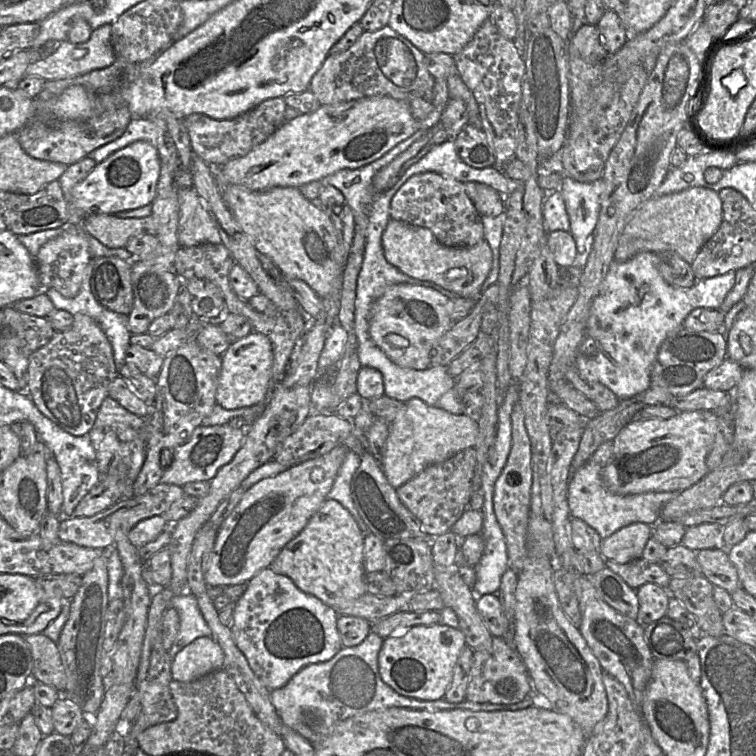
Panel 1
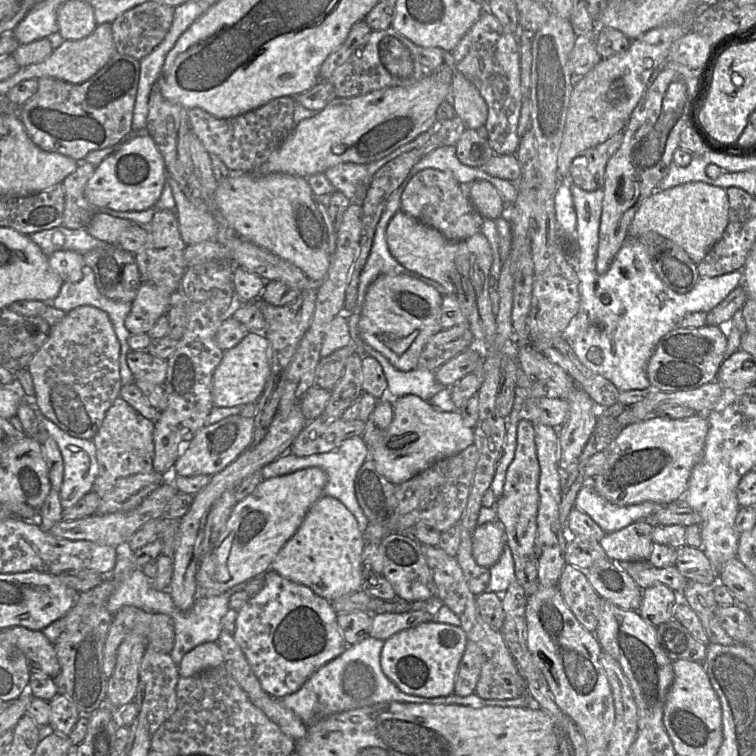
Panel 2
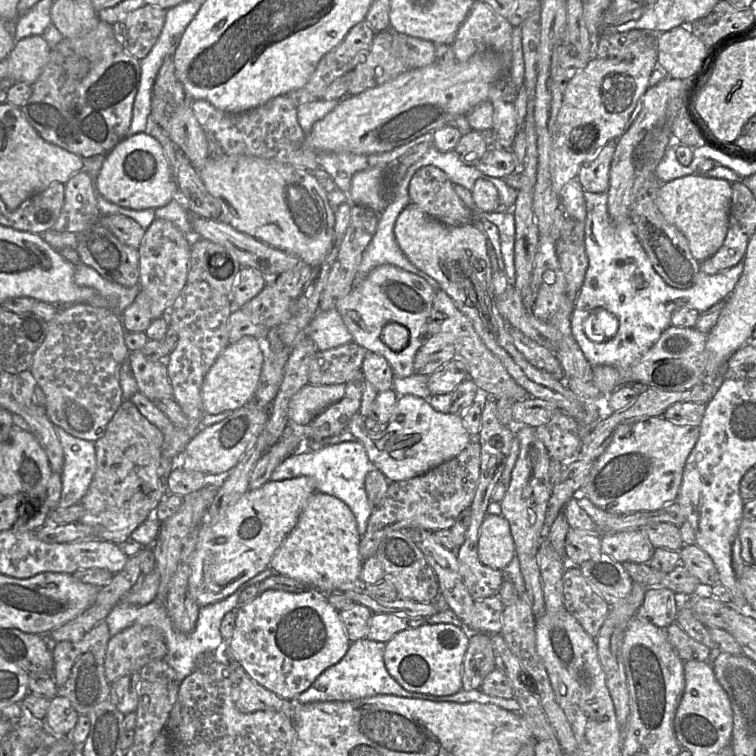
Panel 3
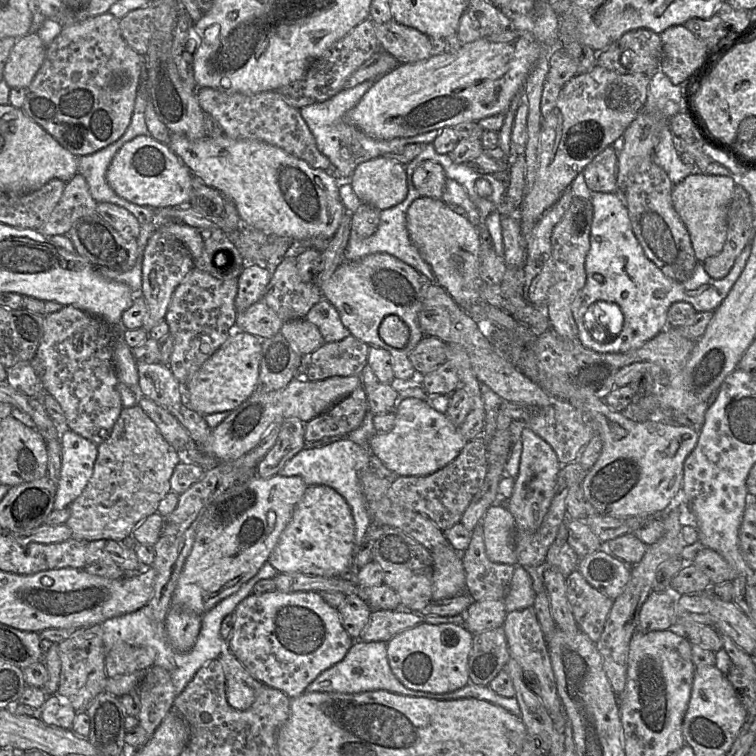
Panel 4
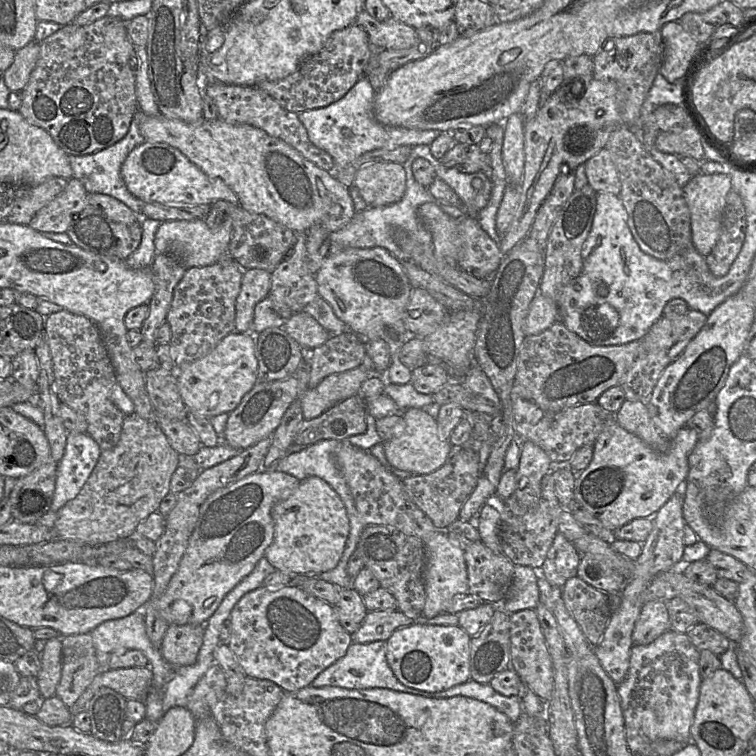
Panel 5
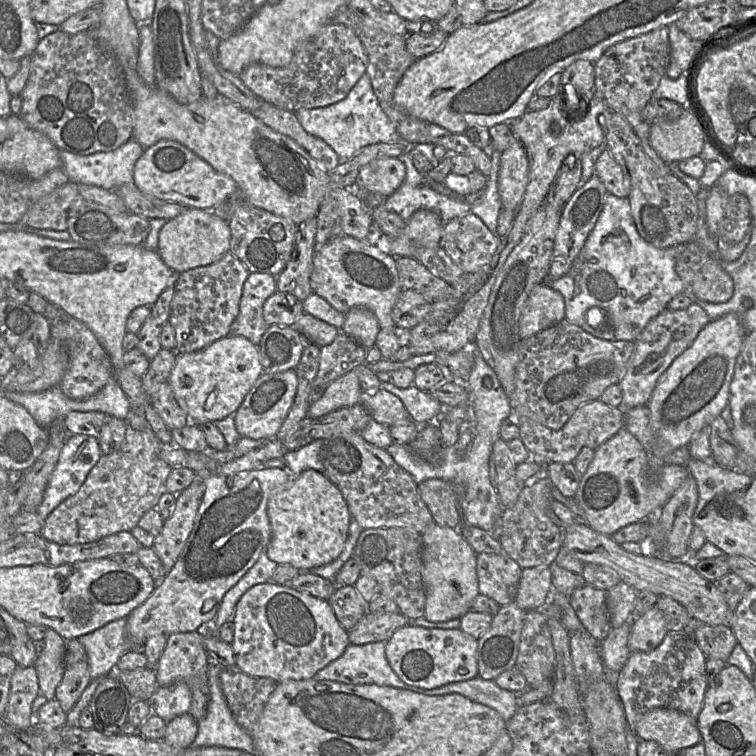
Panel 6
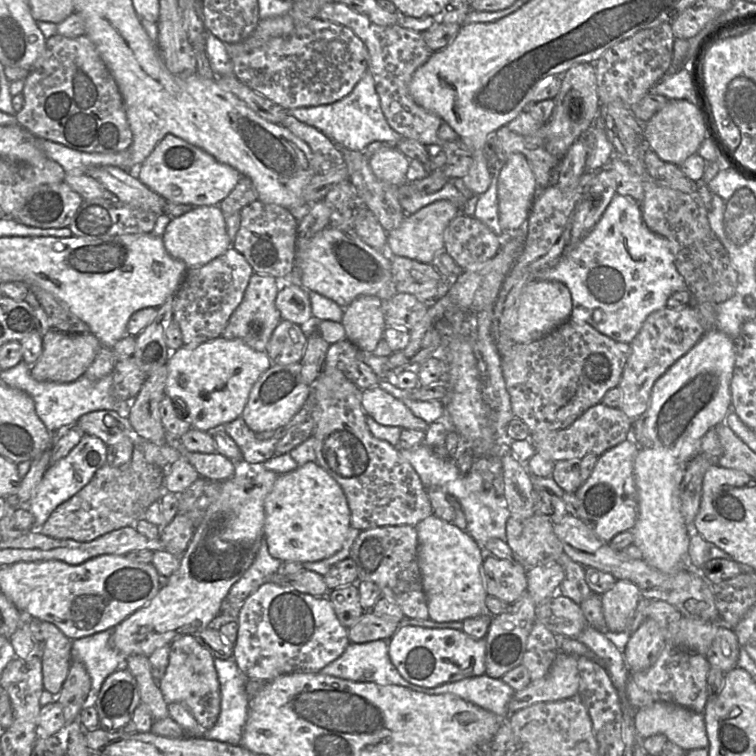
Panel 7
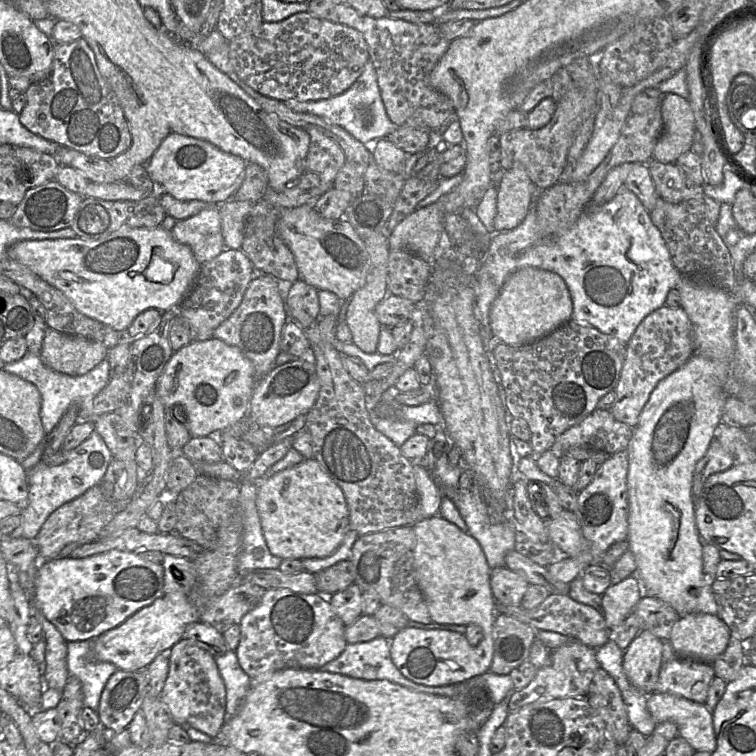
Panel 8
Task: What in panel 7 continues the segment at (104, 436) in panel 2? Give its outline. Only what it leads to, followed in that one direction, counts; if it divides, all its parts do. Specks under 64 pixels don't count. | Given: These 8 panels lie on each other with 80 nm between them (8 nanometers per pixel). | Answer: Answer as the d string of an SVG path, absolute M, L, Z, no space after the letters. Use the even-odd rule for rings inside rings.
M134 438L134 448L129 463L121 467L112 467L107 464L102 466L85 487L60 504L50 514L40 529L31 531L39 531L53 539L89 542L114 530L133 526L140 518L143 518L149 506L155 501L159 501L165 492L164 480L167 469L152 465L146 461L141 448L142 441L147 440Z

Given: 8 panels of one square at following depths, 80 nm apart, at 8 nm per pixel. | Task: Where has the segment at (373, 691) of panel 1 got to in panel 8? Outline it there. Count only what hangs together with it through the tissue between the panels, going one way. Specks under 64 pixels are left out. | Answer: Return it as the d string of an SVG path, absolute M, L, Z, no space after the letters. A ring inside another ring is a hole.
M384 637L348 643L345 650L321 670L363 680L389 680L417 692L427 691L427 686L402 675L391 659L390 641Z

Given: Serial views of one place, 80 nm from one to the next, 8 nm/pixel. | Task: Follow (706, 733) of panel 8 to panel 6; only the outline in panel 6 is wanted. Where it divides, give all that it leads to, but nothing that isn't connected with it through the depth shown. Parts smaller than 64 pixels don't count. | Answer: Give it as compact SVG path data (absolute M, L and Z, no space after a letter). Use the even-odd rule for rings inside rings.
M654 708L646 712L636 723L634 732L640 741L653 740L659 744L662 752L668 753L677 753L682 749L702 743L702 736L697 726L696 719L684 714L683 712L669 708Z

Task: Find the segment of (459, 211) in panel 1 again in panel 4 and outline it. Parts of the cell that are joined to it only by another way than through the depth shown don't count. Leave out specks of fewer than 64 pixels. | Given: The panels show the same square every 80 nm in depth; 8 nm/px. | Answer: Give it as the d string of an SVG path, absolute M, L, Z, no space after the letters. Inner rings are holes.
M429 160L421 162L412 174L413 186L420 197L441 200L446 180L443 168Z

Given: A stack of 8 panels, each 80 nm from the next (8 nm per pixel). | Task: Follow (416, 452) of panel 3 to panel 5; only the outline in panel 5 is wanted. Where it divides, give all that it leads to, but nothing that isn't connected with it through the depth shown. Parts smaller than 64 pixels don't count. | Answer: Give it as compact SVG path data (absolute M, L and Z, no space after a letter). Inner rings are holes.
M409 408L400 412L405 421L405 431L399 437L382 442L388 461L395 468L414 475L428 475L437 471L451 457L454 447L440 437L437 420L423 409Z

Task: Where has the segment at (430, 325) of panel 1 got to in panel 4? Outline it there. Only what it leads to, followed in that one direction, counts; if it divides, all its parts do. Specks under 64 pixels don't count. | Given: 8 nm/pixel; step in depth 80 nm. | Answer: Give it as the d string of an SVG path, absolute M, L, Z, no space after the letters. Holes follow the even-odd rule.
M374 253L357 261L343 261L334 270L331 276L320 285L322 298L330 302L338 311L342 324L350 332L350 335L361 340L369 346L383 348L391 356L394 378L405 381L415 375L415 370L409 360L410 351L425 336L419 327L418 313L422 304L422 289L425 284L432 284L415 269L387 253ZM389 315L399 317L408 327L410 337L404 348L397 349L388 346L379 336L378 328L382 320Z

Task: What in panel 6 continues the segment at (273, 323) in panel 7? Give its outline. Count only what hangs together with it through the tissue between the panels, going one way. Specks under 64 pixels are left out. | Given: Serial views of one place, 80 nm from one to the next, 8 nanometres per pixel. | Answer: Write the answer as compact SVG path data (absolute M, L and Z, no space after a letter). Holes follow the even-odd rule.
M249 273L242 289L239 313L230 326L229 336L243 336L258 345L270 326L263 318L263 305L276 292L275 278L266 273Z

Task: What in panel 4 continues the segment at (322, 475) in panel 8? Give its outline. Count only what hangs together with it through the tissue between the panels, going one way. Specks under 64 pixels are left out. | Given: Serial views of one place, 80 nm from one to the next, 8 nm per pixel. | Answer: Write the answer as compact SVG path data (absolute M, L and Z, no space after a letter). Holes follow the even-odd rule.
M325 485L307 486L268 562L280 574L335 577L354 569L355 522L346 500Z

